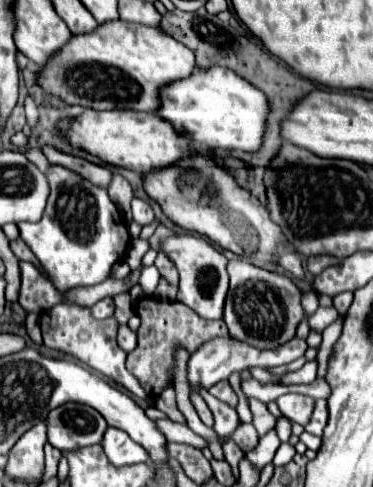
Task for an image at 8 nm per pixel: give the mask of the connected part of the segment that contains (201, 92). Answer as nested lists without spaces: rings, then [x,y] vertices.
[[[228,68],[196,70],[188,80],[180,80],[172,84],[172,88],[164,92],[164,104],[160,106],[158,112],[158,116],[164,116],[164,120],[176,124],[180,132],[192,136],[192,140],[196,140],[196,144],[200,144],[202,148],[222,148],[222,150],[240,150],[240,152],[258,152],[262,148],[268,114],[270,114],[268,96]]]

